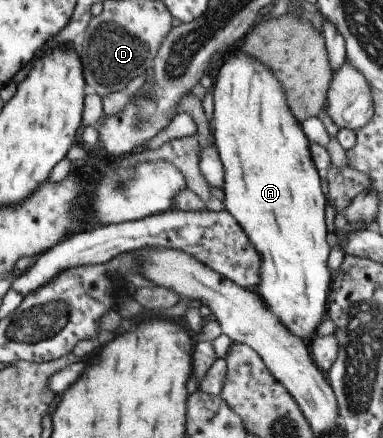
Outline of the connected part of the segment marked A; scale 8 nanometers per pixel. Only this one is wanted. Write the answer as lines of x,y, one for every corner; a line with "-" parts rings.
236,52
226,58
209,87
213,98
210,132
223,167
222,204
256,252
260,252
260,284
256,290
262,296
261,302
290,334
309,344
316,336
318,325
326,319
331,276
326,266
331,248
324,222
327,202
320,190
321,174
310,160
309,142
300,124
292,118
278,80
264,64
252,60
252,56

